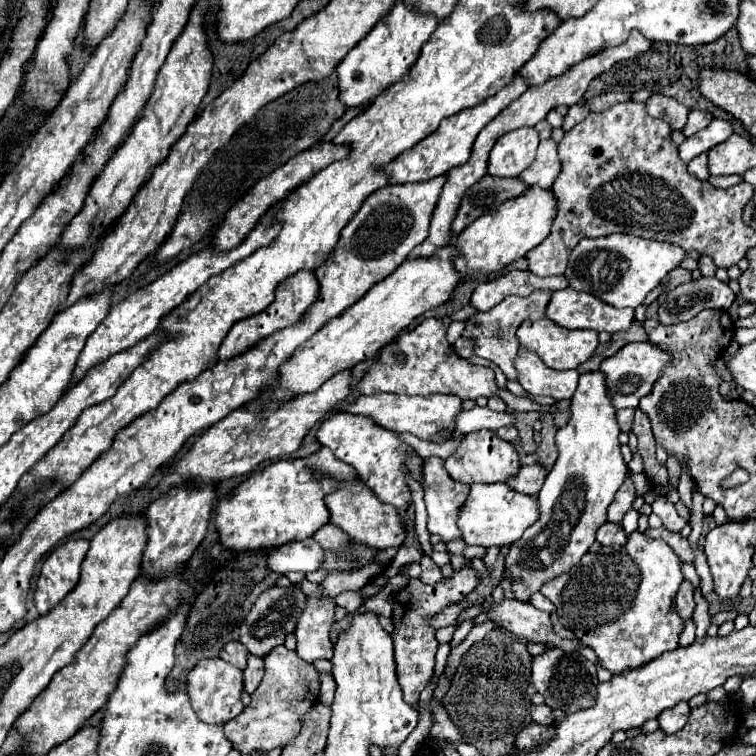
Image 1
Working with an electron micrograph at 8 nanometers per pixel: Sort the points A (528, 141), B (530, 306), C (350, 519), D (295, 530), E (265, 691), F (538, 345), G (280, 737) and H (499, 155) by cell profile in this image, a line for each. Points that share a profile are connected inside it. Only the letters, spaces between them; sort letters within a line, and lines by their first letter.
A H
B
C
D
E G
F

